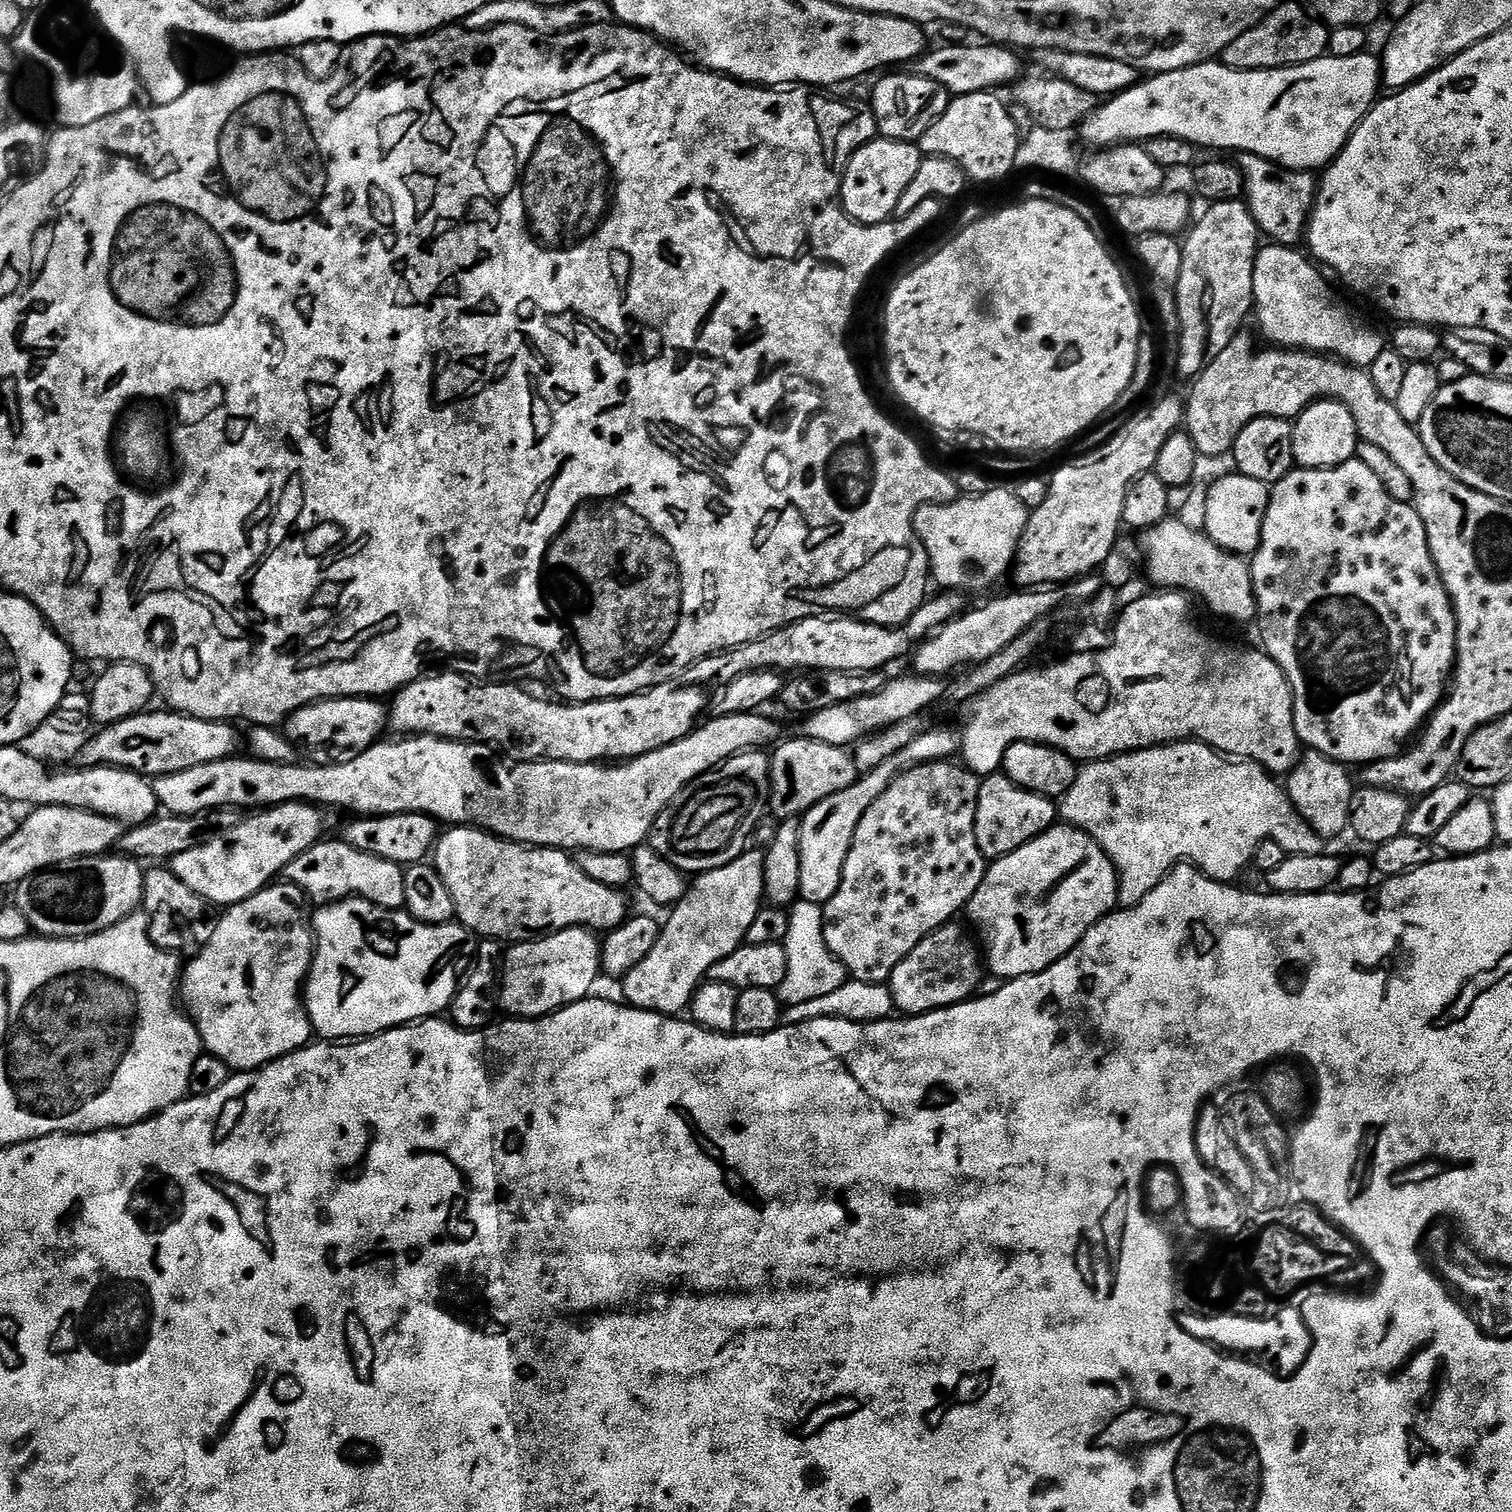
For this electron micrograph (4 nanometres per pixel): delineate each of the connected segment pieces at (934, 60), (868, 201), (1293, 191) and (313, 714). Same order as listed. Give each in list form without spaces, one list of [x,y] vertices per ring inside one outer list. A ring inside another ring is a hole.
[[[995,42],[984,44],[948,44],[945,48],[925,51],[915,61],[915,75],[925,76],[938,82],[952,96],[965,96],[975,92],[1000,90],[1000,87],[1011,86],[1021,79],[1020,60],[1011,47],[1001,46]]]
[[[875,138],[863,145],[849,159],[841,178],[838,195],[844,213],[857,224],[883,224],[891,221],[906,186],[910,186],[914,174],[918,174],[921,159],[919,147],[906,140]]]
[[[1249,152],[1239,153],[1238,163],[1244,179],[1244,195],[1252,217],[1269,241],[1296,246],[1305,239],[1308,217],[1316,203],[1318,180],[1311,172],[1296,172]]]
[[[337,698],[335,700],[318,700],[307,704],[305,708],[293,712],[282,725],[282,731],[291,744],[295,744],[299,755],[313,764],[341,764],[358,758],[373,744],[381,739],[380,731],[386,728],[386,708],[376,698]]]

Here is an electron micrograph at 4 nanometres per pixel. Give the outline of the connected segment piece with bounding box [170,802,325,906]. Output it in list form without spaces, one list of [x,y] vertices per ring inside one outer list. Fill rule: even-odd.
[[[303,802],[269,806],[249,815],[252,816],[249,820],[248,817],[241,819],[240,824],[222,834],[222,838],[178,854],[170,867],[174,875],[209,904],[237,904],[268,887],[298,854],[320,843],[325,835],[324,816],[320,812],[323,811],[317,805]]]

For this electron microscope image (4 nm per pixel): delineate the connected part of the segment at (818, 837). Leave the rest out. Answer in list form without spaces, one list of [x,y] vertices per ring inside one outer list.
[[[936,728],[925,731],[906,750],[898,750],[894,758],[886,758],[882,766],[863,773],[854,786],[846,790],[838,790],[838,794],[830,794],[818,806],[814,806],[800,820],[800,853],[802,854],[802,882],[800,883],[800,899],[823,906],[838,890],[842,882],[842,870],[846,866],[846,854],[850,854],[850,846],[854,842],[854,830],[858,830],[858,822],[862,822],[862,814],[870,810],[870,806],[879,798],[886,786],[898,772],[912,768],[915,764],[933,764],[936,760],[948,760],[960,752],[960,737],[948,728]]]

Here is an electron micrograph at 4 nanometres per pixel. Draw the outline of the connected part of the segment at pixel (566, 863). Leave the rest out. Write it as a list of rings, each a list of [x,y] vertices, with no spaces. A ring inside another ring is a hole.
[[[452,826],[447,831],[437,839],[434,867],[442,882],[446,882],[450,898],[454,898],[456,920],[477,937],[527,942],[562,928],[587,928],[604,934],[623,924],[630,915],[625,893],[619,888],[602,886],[594,878],[586,878],[567,851],[517,844],[471,826]]]

